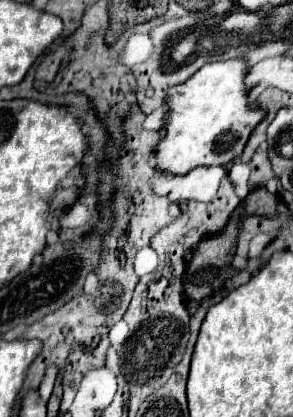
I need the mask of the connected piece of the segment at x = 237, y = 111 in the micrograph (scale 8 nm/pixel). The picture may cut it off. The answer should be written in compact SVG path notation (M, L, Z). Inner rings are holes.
M236 56L202 66L192 78L168 92L170 114L156 148L160 170L170 174L188 174L198 166L224 166L242 154L252 130L266 116L264 108L248 102L250 86L246 84L246 76L248 60L244 56Z

